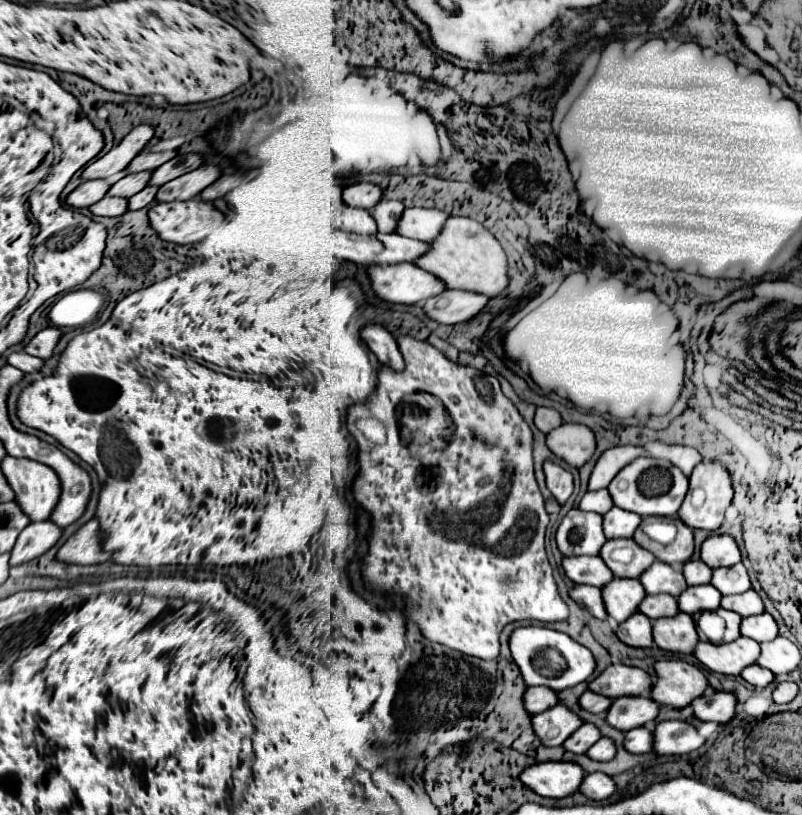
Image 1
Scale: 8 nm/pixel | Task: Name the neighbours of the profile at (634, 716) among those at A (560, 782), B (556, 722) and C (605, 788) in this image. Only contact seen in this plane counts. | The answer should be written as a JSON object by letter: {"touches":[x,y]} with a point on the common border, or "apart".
{"A":"apart","B":"apart","C":"apart"}

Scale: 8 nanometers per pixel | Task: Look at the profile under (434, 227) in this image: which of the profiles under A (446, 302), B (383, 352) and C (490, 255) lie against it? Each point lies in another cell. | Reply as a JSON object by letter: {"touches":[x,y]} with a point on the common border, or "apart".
{"A":"apart","B":"apart","C":{"touches":[443,228]}}

